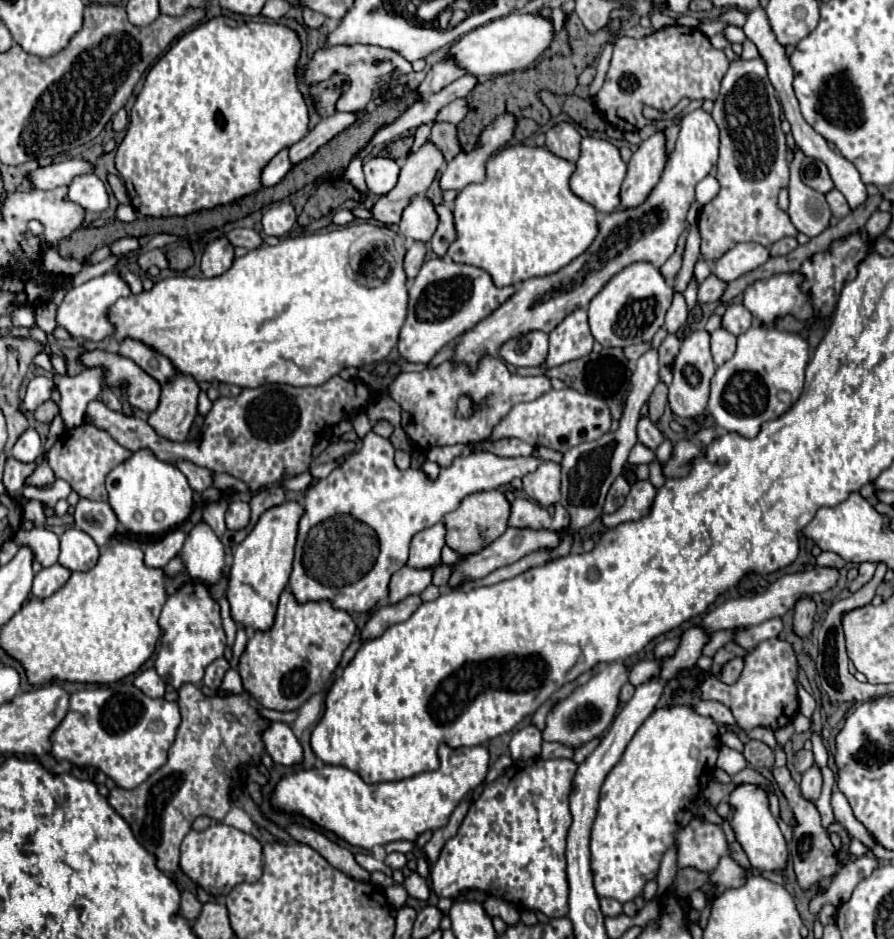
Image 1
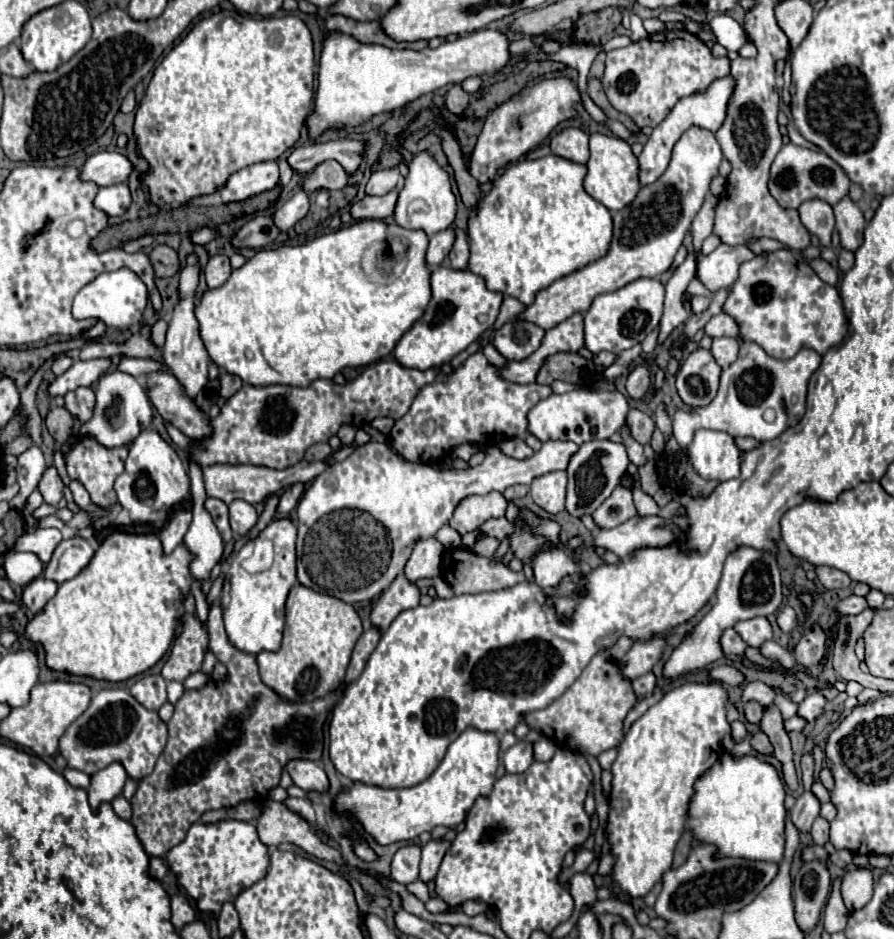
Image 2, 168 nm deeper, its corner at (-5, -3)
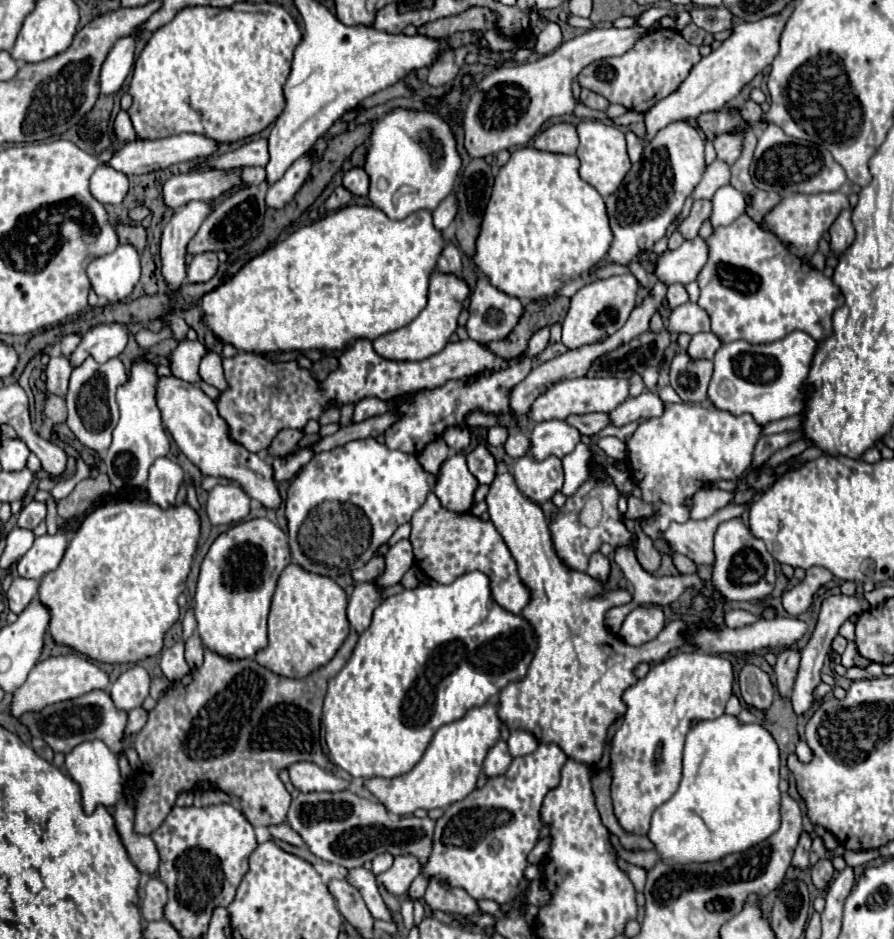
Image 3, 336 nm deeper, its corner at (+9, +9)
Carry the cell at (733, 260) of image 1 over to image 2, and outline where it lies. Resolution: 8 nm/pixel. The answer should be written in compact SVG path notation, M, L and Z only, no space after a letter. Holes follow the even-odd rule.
M720 244L710 256L702 256L696 266L696 276L710 292L730 288L734 280L738 280L738 268L754 256L756 254L748 246Z

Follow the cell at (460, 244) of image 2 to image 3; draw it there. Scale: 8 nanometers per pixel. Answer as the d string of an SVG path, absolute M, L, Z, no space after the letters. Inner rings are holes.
M448 244L438 260L438 272L444 272L444 274L460 274L462 272L462 256L460 256L460 250L452 244Z

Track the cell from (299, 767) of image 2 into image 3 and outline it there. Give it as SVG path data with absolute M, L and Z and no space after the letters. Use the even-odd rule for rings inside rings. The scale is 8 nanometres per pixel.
M296 762L288 768L290 780L298 792L338 792L348 788L348 780L334 776L314 762Z

